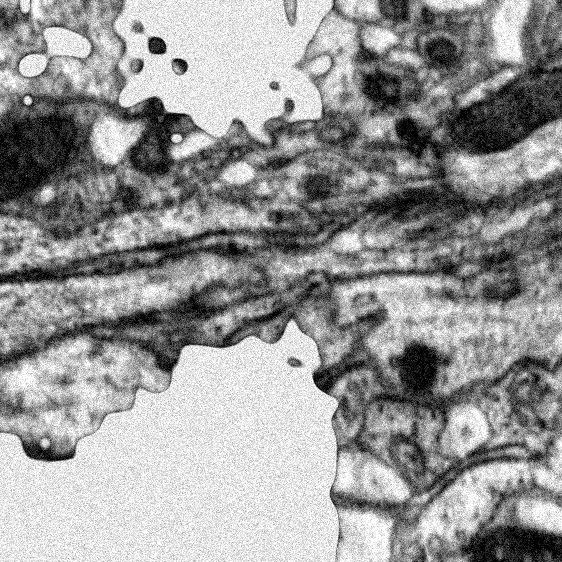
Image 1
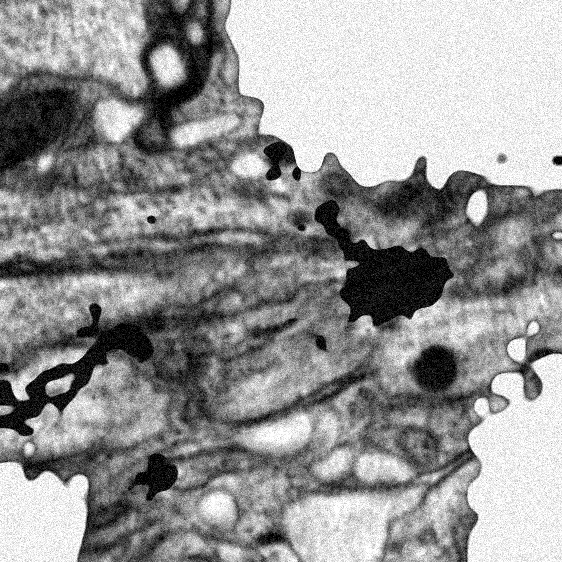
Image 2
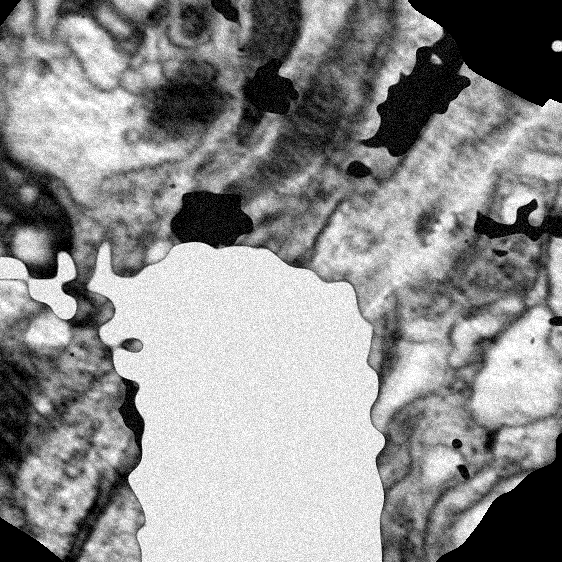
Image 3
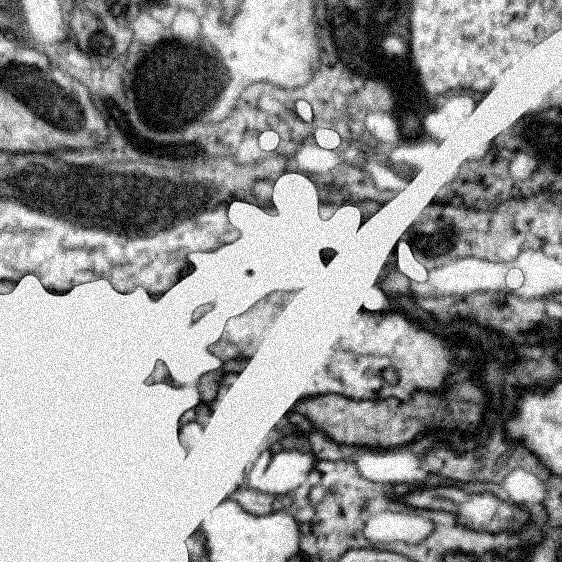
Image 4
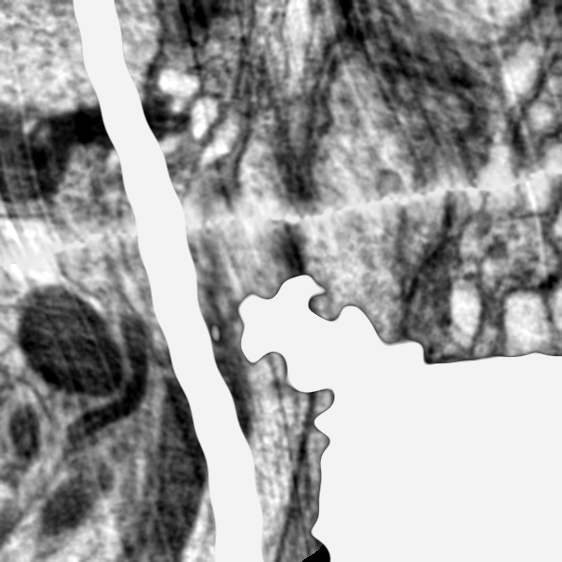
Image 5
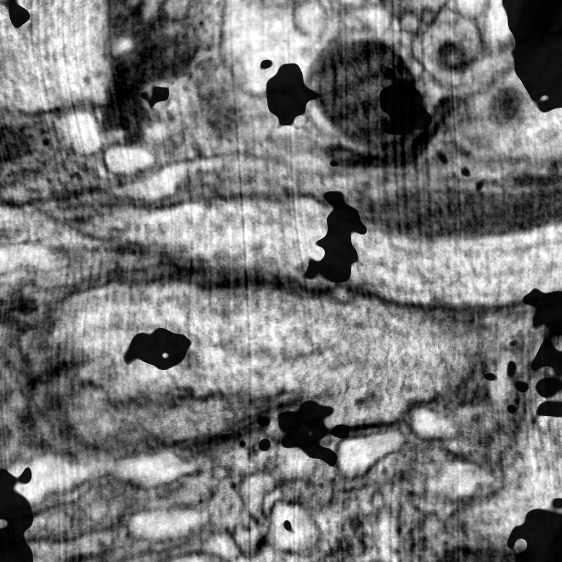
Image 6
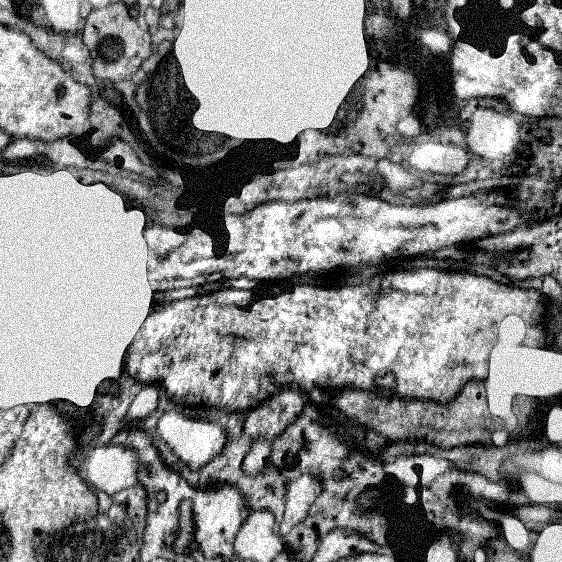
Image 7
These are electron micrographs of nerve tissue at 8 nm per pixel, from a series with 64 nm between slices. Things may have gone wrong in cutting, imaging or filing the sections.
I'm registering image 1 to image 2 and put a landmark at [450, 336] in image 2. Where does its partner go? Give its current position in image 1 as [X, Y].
[434, 335]

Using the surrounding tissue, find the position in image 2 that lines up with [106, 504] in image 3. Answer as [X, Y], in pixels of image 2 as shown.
[2, 276]

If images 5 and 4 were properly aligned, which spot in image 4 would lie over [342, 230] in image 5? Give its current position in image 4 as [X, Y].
[344, 344]

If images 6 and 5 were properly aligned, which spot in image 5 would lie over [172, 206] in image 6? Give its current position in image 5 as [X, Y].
[242, 151]

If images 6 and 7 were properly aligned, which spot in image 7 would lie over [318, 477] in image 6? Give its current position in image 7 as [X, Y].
[226, 477]

